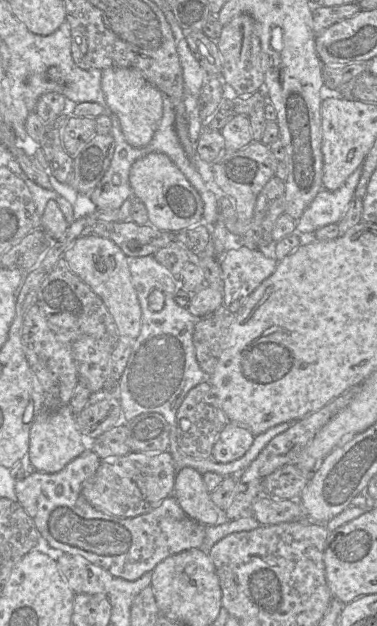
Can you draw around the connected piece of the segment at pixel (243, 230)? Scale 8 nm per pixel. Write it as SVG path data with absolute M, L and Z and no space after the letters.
M272 177L261 192L258 194L253 216L250 221L241 221L237 217L235 209L235 200L224 194L222 191L217 193L218 205L218 219L222 220L227 230L236 235L241 241L242 245L253 250L260 250L273 241L272 232L274 225L282 214L285 213L285 183L278 177Z

